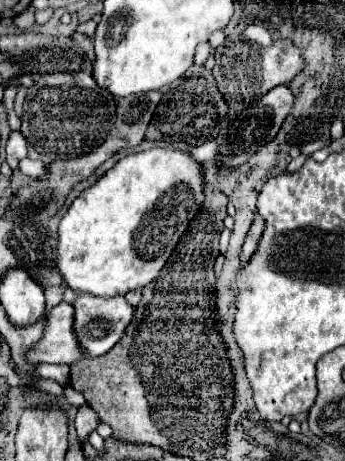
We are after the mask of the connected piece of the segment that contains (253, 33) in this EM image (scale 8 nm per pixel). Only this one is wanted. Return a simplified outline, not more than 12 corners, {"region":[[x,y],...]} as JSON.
{"region":[[246,26],[244,36],[260,46],[270,46],[268,30]]}

